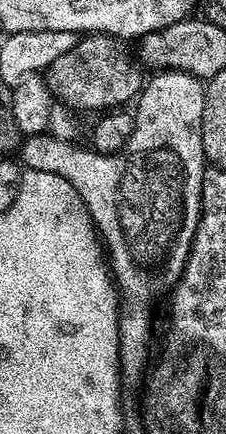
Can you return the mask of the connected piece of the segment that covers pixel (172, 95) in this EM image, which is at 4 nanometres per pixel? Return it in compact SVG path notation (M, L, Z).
M159 70L144 83L133 108L135 125L125 150L116 155L99 153L90 146L78 148L70 139L54 134L29 136L22 141L22 163L30 170L45 170L68 180L73 186L78 203L93 221L106 259L109 272L121 293L119 317L119 362L124 369L139 372L147 364L147 347L151 344L151 312L155 299L179 283L181 274L191 258L191 243L199 218L203 215L203 111L205 84L190 72Z

